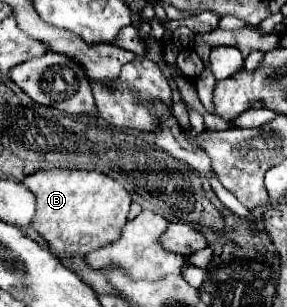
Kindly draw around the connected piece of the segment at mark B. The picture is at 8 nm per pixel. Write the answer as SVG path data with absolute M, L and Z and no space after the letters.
M48 169L22 179L22 185L36 197L34 231L58 253L90 253L100 245L118 239L122 225L128 221L130 193L114 179L98 171Z

